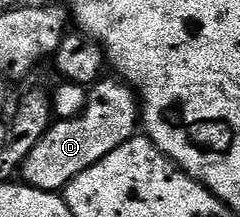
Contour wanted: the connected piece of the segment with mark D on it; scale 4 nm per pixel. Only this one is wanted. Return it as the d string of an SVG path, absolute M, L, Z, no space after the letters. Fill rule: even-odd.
M117 76L99 77L89 87L86 107L76 118L55 121L45 136L29 152L20 169L20 178L25 185L37 190L65 191L66 185L80 172L92 168L108 152L116 152L120 144L135 137L140 130L140 103L134 87Z

